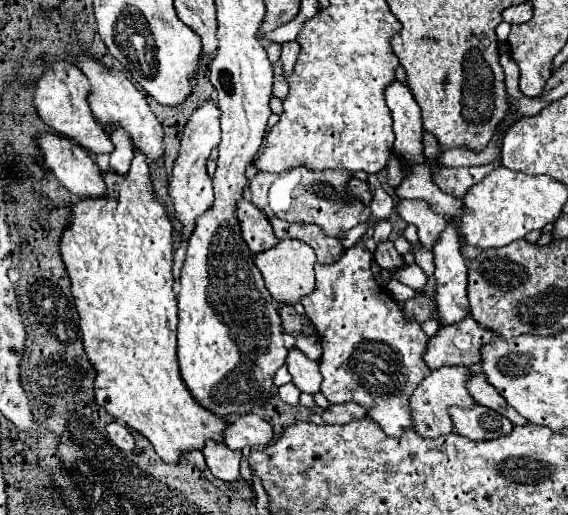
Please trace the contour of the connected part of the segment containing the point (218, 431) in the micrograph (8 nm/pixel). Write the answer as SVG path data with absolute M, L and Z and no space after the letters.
M135 154L135 160L131 164L131 170L127 174L127 178L117 178L117 174L113 172L105 172L105 184L107 184L107 198L99 200L99 198L87 198L87 200L81 200L79 204L73 206L73 222L71 222L71 228L67 228L63 232L63 238L61 238L61 256L63 256L63 262L67 266L67 272L69 272L69 278L71 278L71 292L73 292L73 298L75 298L75 306L77 306L77 312L79 312L79 328L83 332L83 346L85 346L85 352L91 360L91 364L97 368L97 378L95 378L95 400L99 406L103 406L111 416L115 416L117 420L123 420L127 426L131 426L133 430L141 432L155 448L157 456L167 462L167 464L179 464L179 460L193 452L193 450L203 450L205 442L207 440L213 440L213 442L219 442L219 444L225 444L223 440L223 432L227 428L227 422L213 414L211 410L203 408L193 396L191 392L187 390L187 384L183 382L181 378L181 372L179 372L179 362L177 362L177 296L173 292L173 284L175 284L175 276L173 276L173 224L169 222L167 214L165 214L165 208L155 200L155 194L153 194L153 184L151 184L151 174L149 174L149 166L143 158L143 154Z

